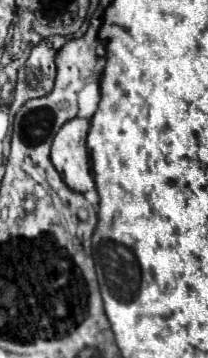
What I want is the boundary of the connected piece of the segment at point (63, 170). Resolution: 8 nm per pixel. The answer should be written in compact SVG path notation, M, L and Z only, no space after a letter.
M74 117L62 125L52 141L52 163L64 183L78 191L86 193L94 189L94 179L90 173L90 159L86 149L90 121Z

